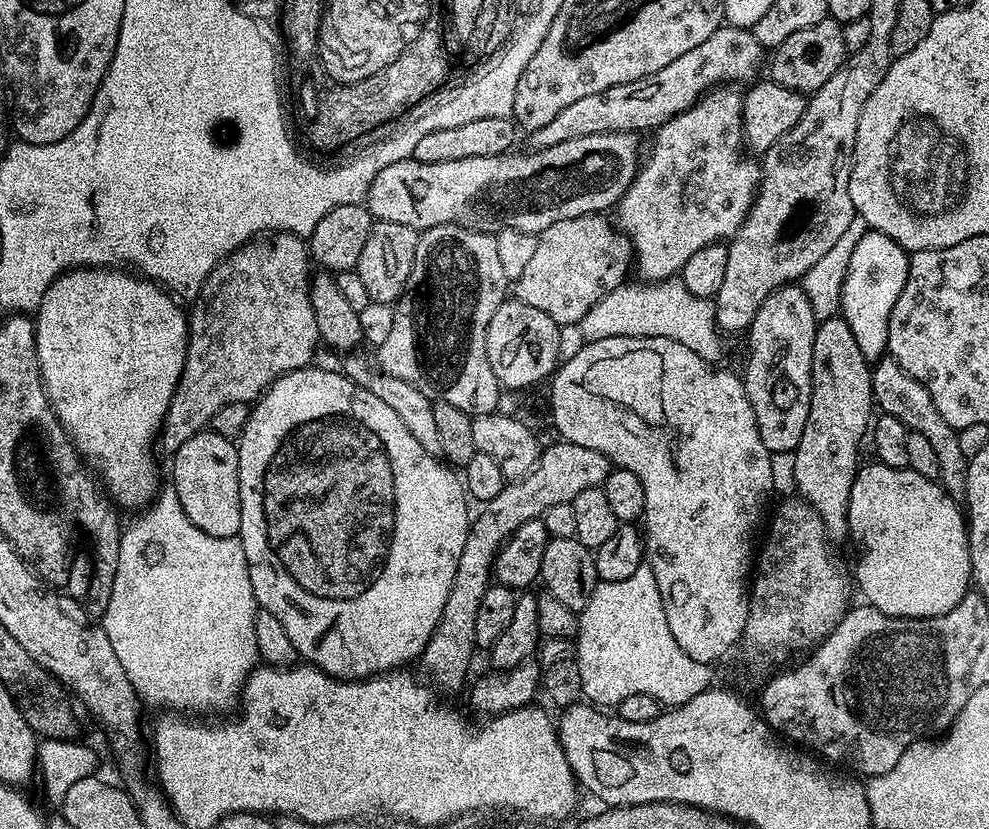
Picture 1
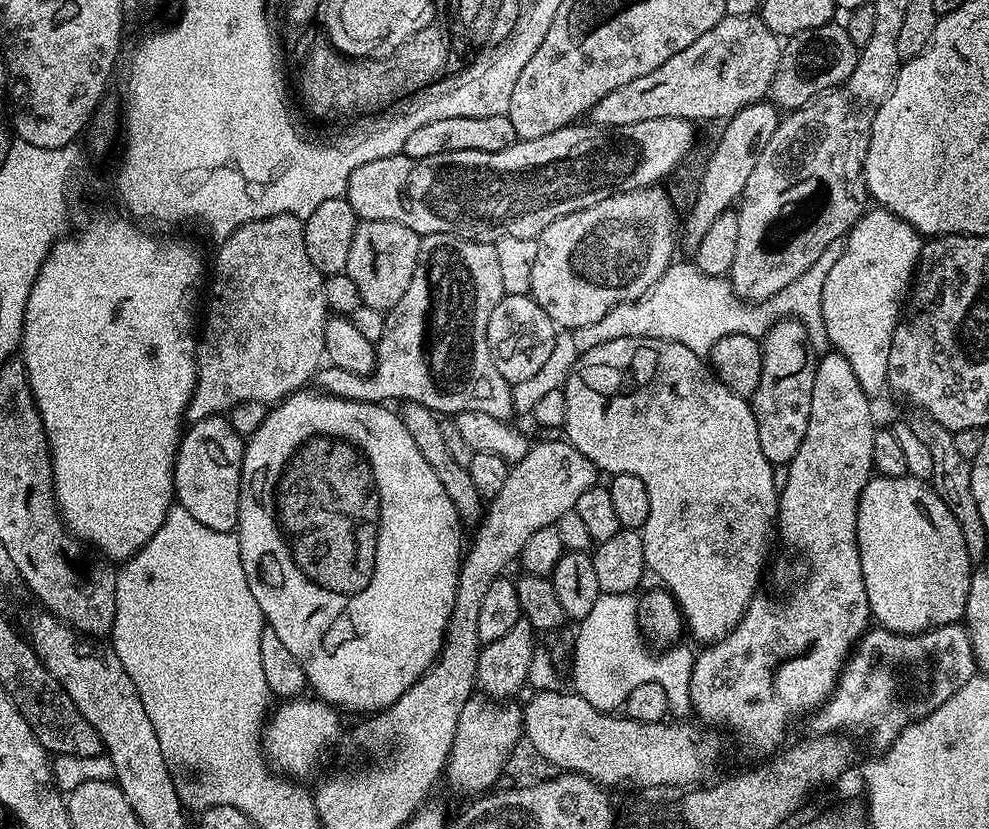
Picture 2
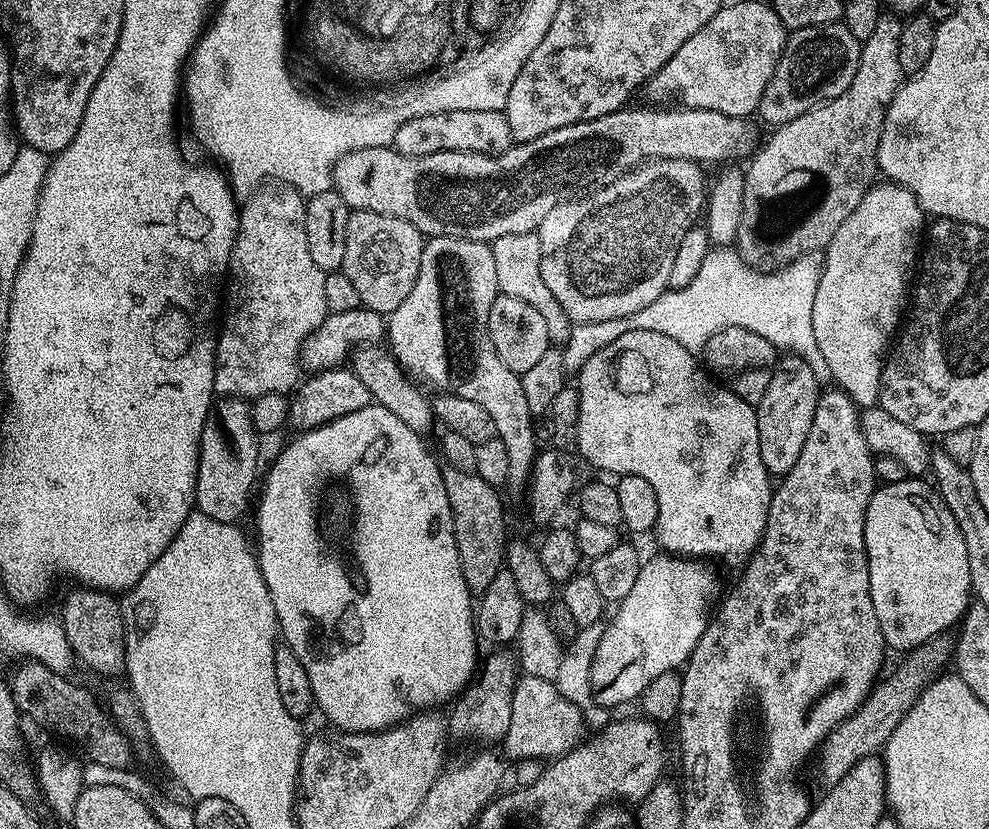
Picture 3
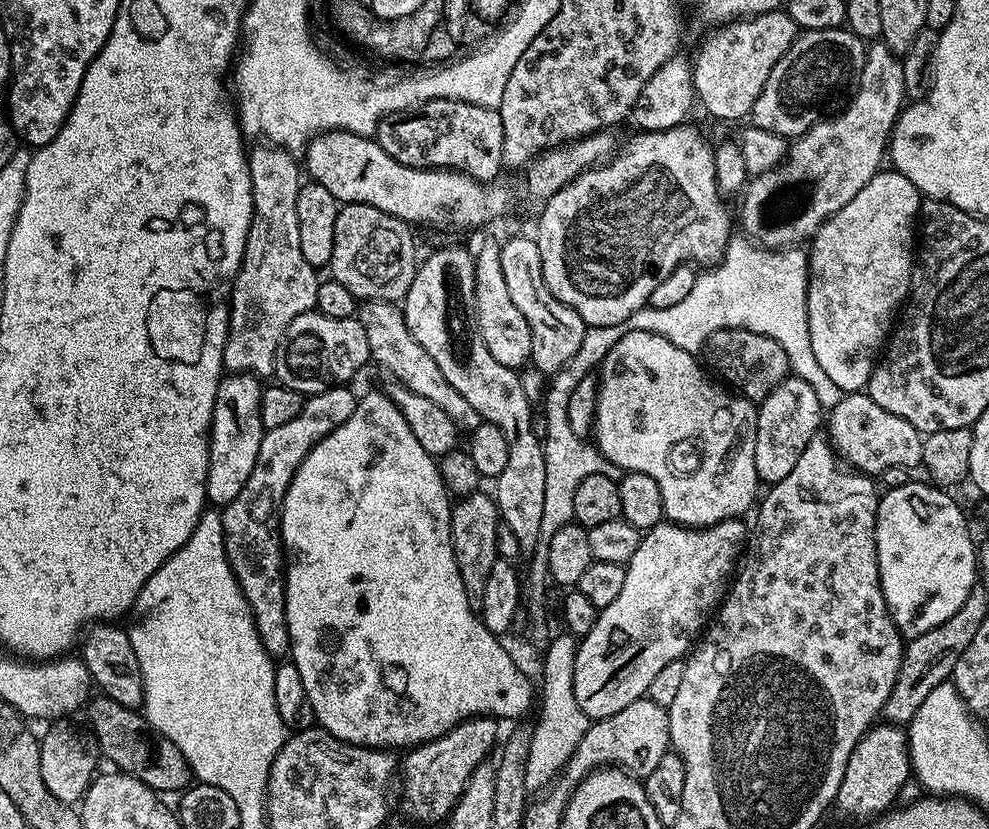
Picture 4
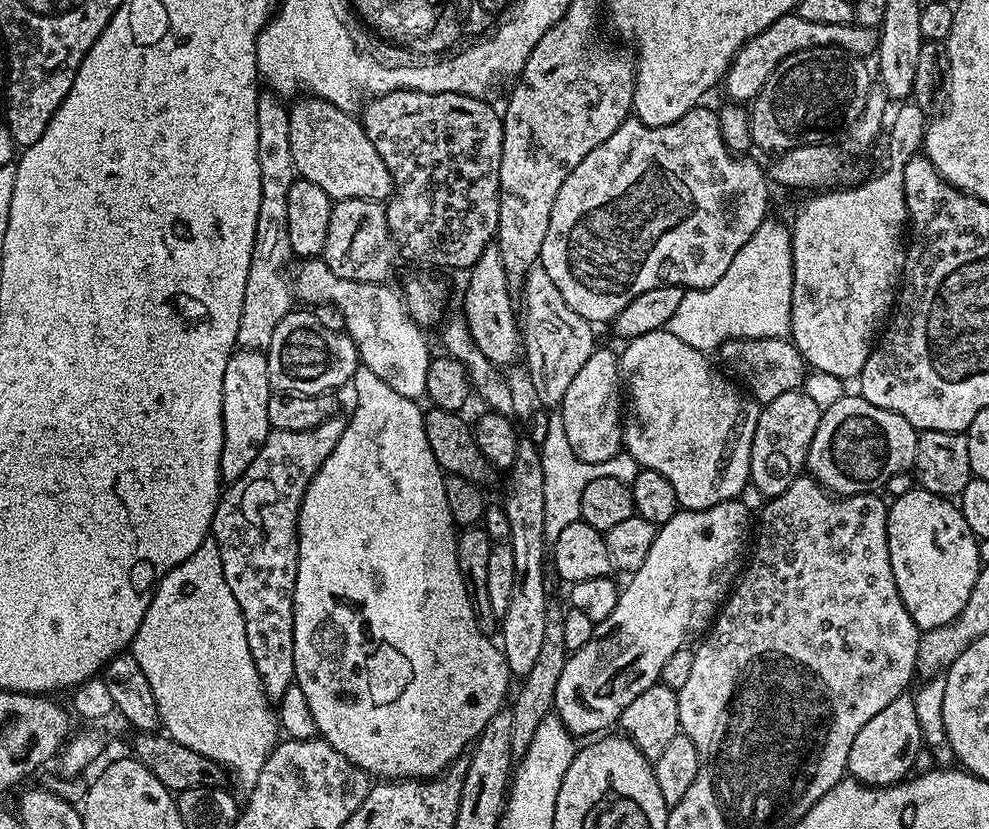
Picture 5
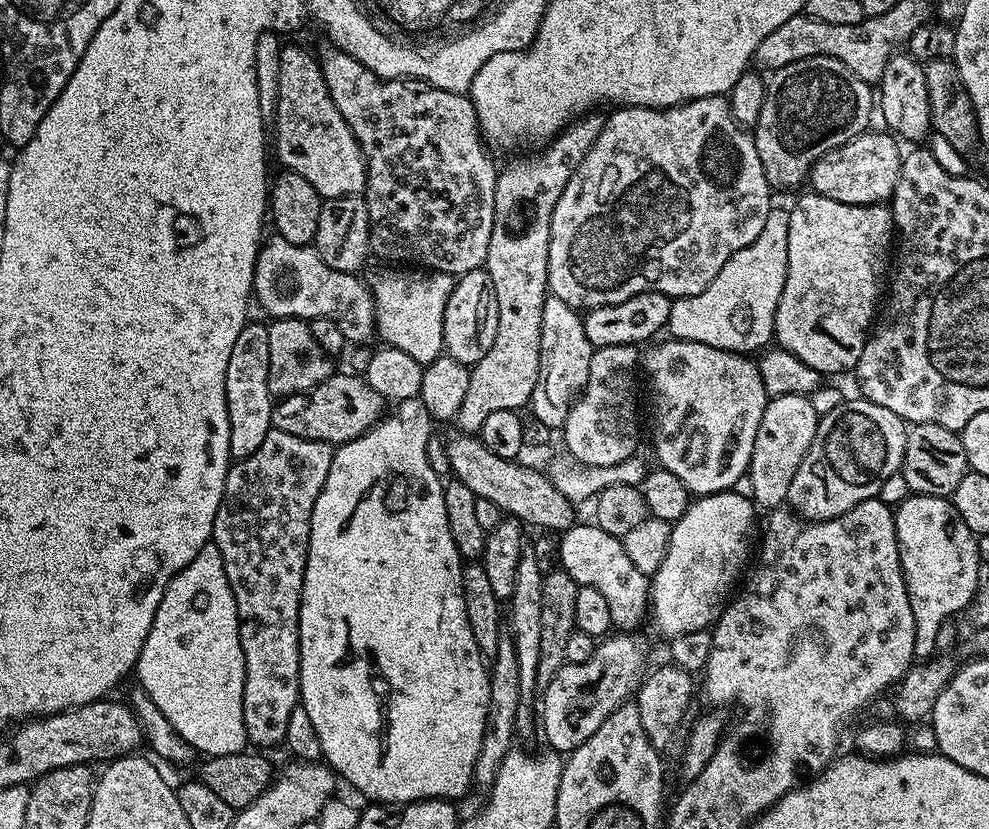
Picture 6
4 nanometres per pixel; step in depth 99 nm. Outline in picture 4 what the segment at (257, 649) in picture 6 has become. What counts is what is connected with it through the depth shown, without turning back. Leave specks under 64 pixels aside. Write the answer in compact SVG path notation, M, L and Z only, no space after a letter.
M337 386L328 388L324 392L313 392L305 399L302 410L294 418L290 418L290 422L285 422L283 426L267 429L262 438L262 446L258 446L258 462L254 462L254 470L250 470L250 478L246 478L246 486L242 486L242 494L238 494L238 498L234 498L234 502L223 505L220 512L228 565L231 566L232 573L236 576L240 592L246 598L247 611L252 613L258 630L258 638L269 656L273 658L287 657L290 652L286 598L284 597L286 557L280 543L280 510L284 503L284 495L298 466L306 458L306 454L310 454L310 450L314 450L314 446L319 440L326 438L335 428L342 426L342 422L346 422L346 418L350 418L350 414L354 414L358 396L350 389L351 387L348 386Z

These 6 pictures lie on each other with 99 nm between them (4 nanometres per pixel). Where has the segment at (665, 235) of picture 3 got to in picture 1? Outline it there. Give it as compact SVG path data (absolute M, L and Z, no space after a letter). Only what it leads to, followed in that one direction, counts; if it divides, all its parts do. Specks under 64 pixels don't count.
M593 214L590 216L579 216L578 218L566 218L562 222L554 222L544 232L536 237L538 251L531 256L530 262L522 270L522 274L514 281L515 299L524 300L534 310L542 310L555 324L577 324L610 290L619 288L621 284L629 279L628 268L633 267L634 253L632 243L628 237L618 234L618 228L607 215Z

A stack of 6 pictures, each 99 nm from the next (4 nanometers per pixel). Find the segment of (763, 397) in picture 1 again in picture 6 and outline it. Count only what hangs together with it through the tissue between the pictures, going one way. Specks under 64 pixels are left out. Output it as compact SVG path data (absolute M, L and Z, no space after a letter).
M786 394L769 399L762 422L758 422L758 434L754 434L754 450L746 473L747 483L752 483L751 499L761 509L778 508L787 501L790 482L794 482L806 450L810 450L810 442L814 442L817 423L809 397Z

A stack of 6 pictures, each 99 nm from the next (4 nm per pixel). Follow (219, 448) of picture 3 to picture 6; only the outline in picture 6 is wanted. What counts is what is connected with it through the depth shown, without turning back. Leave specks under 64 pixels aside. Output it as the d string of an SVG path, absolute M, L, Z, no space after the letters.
M245 324L242 334L230 350L230 366L226 366L226 410L230 418L230 457L245 460L262 446L266 434L273 431L274 397L270 390L270 334L268 324Z

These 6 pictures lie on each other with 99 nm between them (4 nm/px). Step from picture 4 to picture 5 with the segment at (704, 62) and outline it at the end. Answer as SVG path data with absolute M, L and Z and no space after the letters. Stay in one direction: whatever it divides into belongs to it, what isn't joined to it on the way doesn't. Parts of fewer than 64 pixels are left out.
M789 14L778 18L766 30L762 30L754 38L750 38L738 50L732 59L732 65L724 75L722 88L728 91L727 99L732 102L751 102L762 90L766 78L770 78L772 71L777 68L790 54L798 54L807 48L839 48L850 56L868 58L875 53L878 43L878 32L875 28L867 28L855 22L830 26L826 22L806 22L806 18Z

